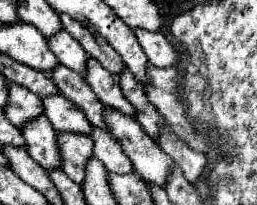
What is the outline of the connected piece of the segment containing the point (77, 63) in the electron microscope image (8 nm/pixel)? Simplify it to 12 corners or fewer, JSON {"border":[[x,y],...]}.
{"border":[[68,32],[48,38],[62,66],[86,76],[90,56]]}

